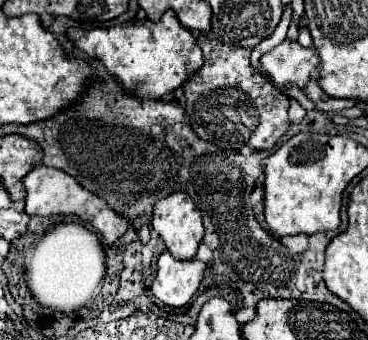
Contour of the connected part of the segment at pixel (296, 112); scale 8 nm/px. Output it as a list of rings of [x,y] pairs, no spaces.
[[[290,98],[290,110],[288,110],[290,124],[298,124],[304,116],[306,116],[306,110],[304,110],[304,108],[294,100],[294,98]]]

